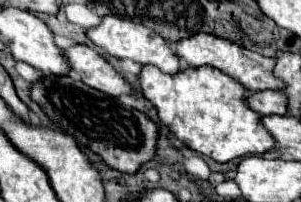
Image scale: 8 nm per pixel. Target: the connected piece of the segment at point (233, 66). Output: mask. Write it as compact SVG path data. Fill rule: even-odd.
M196 34L188 40L180 40L180 44L176 44L176 54L180 56L184 66L188 66L188 68L194 68L194 66L218 68L224 74L236 78L240 84L244 84L252 92L254 90L282 90L284 88L284 82L272 74L276 58L260 56L258 52L246 50L234 42L228 42L224 38L216 38L212 34Z

